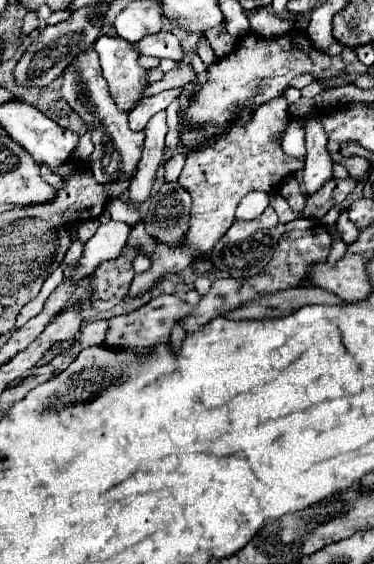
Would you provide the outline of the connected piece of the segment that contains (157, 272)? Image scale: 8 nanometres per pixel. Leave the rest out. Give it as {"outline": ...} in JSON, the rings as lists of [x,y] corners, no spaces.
{"outline":[[[279,96],[255,110],[247,126],[241,126],[237,122],[225,134],[211,140],[211,144],[205,144],[201,150],[187,154],[179,184],[185,186],[193,198],[189,228],[183,236],[183,242],[177,246],[155,240],[155,252],[149,256],[151,268],[147,272],[135,274],[127,298],[137,298],[151,292],[165,278],[165,274],[179,274],[181,270],[191,268],[197,258],[209,254],[215,242],[229,230],[231,222],[235,222],[235,208],[247,192],[275,192],[283,178],[303,168],[303,158],[287,156],[279,144],[279,134],[285,132],[289,122],[287,106],[289,102]]]}

